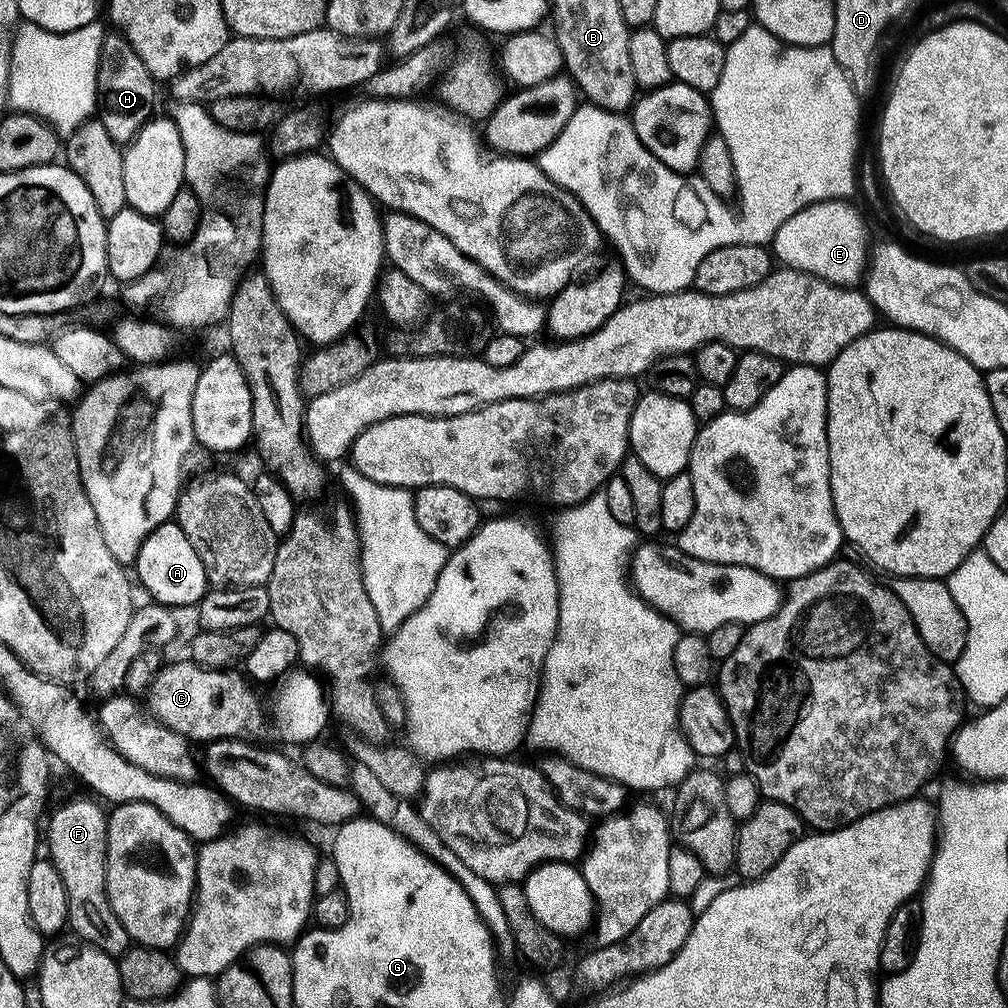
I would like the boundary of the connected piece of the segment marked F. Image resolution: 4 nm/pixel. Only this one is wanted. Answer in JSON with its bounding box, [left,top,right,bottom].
[46,800,130,958]

